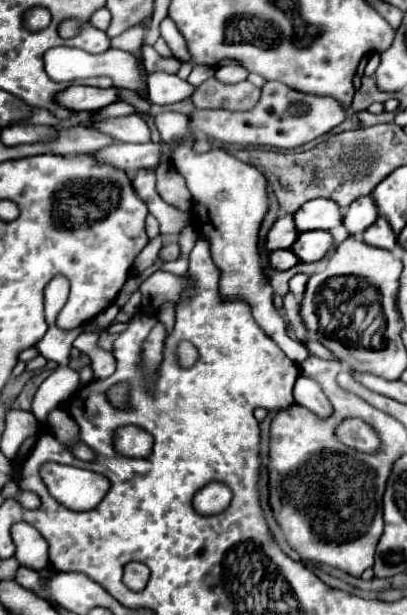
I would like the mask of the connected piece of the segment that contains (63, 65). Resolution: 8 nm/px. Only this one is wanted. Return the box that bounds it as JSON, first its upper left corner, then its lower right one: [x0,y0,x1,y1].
[44,47,146,89]

